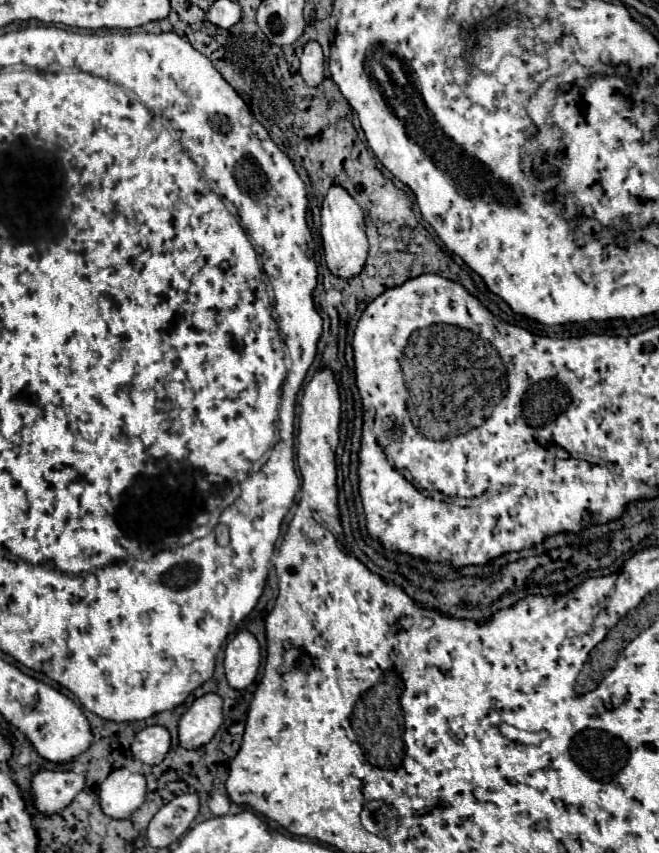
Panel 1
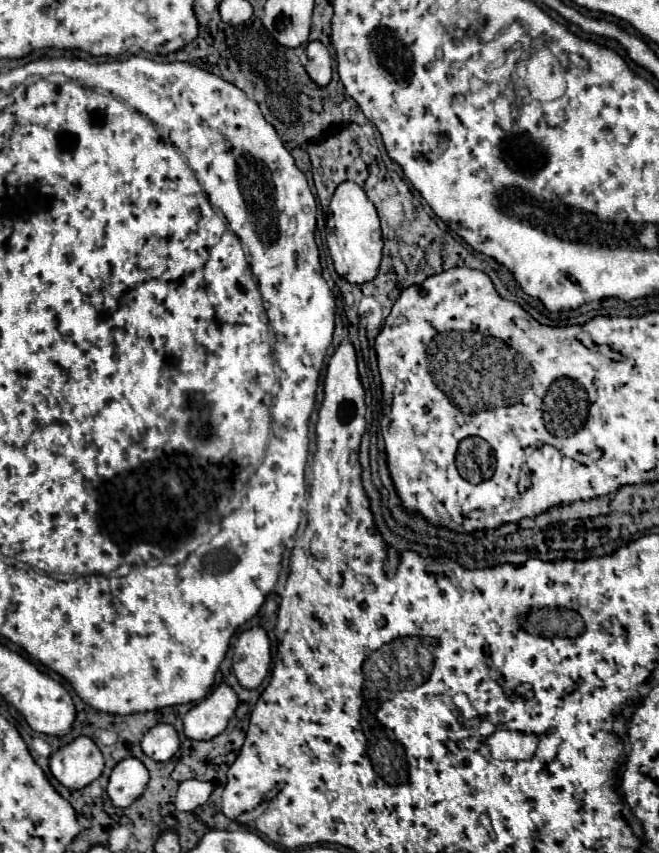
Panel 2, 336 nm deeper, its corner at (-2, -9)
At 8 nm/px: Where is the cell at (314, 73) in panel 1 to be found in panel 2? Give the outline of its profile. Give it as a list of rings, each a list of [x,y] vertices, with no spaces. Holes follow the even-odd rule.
[[[311,41],[307,45],[305,69],[307,69],[309,77],[321,87],[325,87],[331,81],[331,55],[321,41]]]

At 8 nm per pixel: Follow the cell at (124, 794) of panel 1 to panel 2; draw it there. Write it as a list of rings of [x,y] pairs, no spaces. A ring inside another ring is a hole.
[[[127,757],[113,767],[107,785],[107,795],[115,807],[129,807],[143,793],[147,781],[147,767],[137,757]]]

